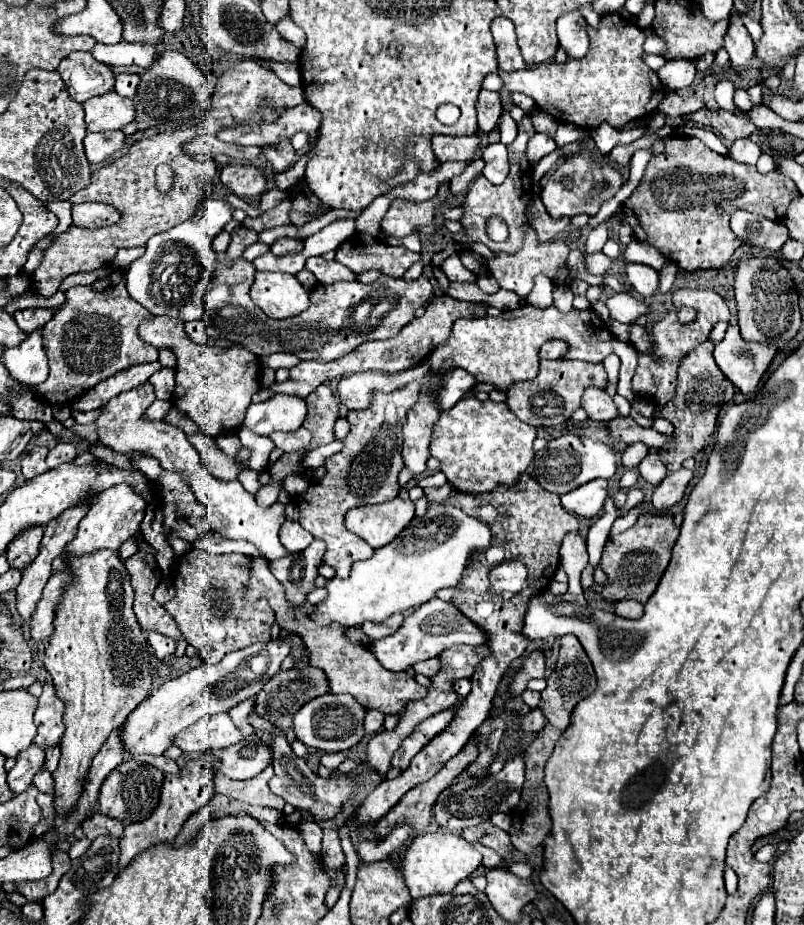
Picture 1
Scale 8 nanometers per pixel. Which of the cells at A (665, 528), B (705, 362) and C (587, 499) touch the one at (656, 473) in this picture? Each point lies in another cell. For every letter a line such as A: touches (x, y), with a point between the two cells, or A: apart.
A: apart
B: touches (661, 461)
C: apart

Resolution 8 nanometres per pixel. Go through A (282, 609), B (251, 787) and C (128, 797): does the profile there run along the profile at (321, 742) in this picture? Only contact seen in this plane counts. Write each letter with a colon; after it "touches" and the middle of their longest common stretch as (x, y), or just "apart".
A: touches (353, 697)
B: apart
C: apart

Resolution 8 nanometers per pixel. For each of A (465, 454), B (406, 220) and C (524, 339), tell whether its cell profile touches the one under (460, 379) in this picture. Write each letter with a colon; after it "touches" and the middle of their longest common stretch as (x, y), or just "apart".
A: touches (456, 403)
B: apart
C: touches (469, 373)

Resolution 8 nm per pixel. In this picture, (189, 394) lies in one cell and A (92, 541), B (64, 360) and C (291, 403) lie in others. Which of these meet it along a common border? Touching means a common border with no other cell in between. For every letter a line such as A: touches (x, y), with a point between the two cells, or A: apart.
A: apart
B: touches (142, 339)
C: touches (245, 414)

